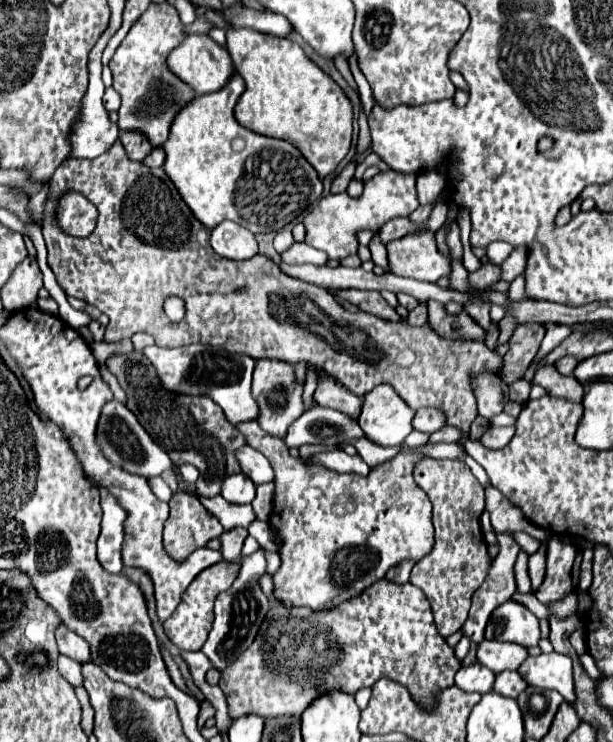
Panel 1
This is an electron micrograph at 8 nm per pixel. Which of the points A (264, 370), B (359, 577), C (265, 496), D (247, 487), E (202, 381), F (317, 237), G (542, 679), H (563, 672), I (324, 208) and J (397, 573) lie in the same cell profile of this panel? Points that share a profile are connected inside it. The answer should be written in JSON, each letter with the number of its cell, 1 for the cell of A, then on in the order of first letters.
{"A":1,"B":2,"C":3,"D":4,"E":5,"F":6,"G":7,"H":7,"I":6,"J":8}

